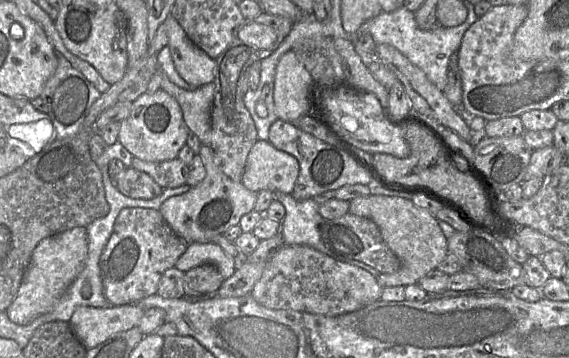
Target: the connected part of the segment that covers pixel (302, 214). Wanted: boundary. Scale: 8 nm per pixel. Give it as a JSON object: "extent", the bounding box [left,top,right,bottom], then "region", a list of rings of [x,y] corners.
{"extent":[274,192,365,270],"region":[[[274,192],[275,199],[285,207],[285,217],[281,221],[280,234],[286,245],[309,246],[330,257],[337,258],[349,265],[365,270],[365,263],[338,255],[322,241],[321,226],[324,219],[318,213],[318,206],[313,198],[296,200],[291,194]]]}

